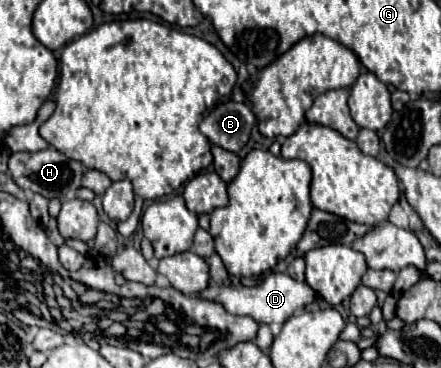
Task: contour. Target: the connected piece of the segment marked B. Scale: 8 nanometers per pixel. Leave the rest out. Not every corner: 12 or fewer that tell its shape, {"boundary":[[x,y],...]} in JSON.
{"boundary":[[243,102],[207,112],[199,130],[211,144],[239,152],[255,126]]}

